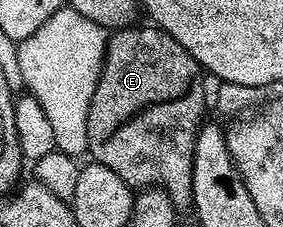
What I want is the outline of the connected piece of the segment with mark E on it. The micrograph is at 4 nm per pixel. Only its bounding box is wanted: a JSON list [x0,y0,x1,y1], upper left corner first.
[87,26,207,210]

